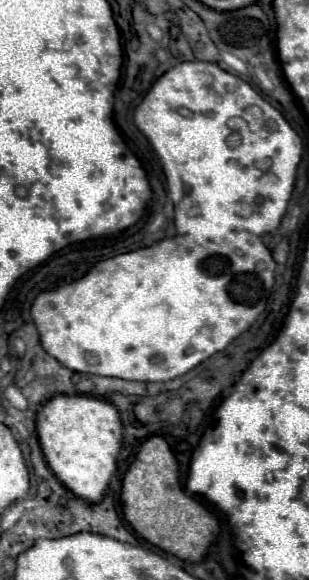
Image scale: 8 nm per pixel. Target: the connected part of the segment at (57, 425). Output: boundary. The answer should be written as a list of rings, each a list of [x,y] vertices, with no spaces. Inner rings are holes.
[[[54,396],[36,416],[44,458],[62,484],[88,502],[100,502],[116,470],[122,444],[122,422],[116,406],[94,396]]]

